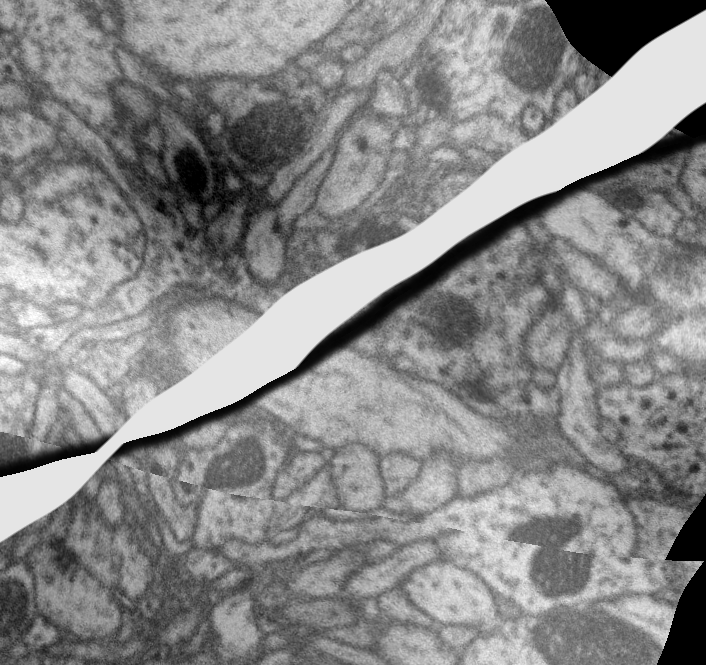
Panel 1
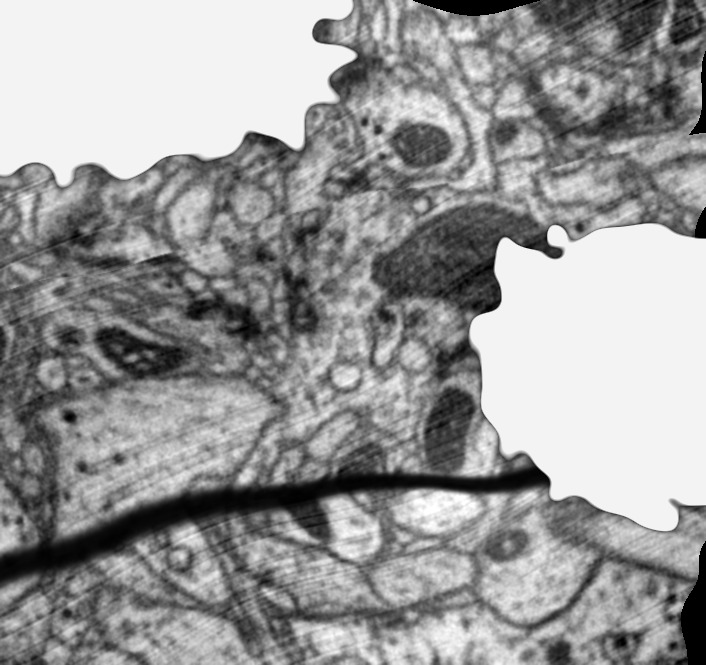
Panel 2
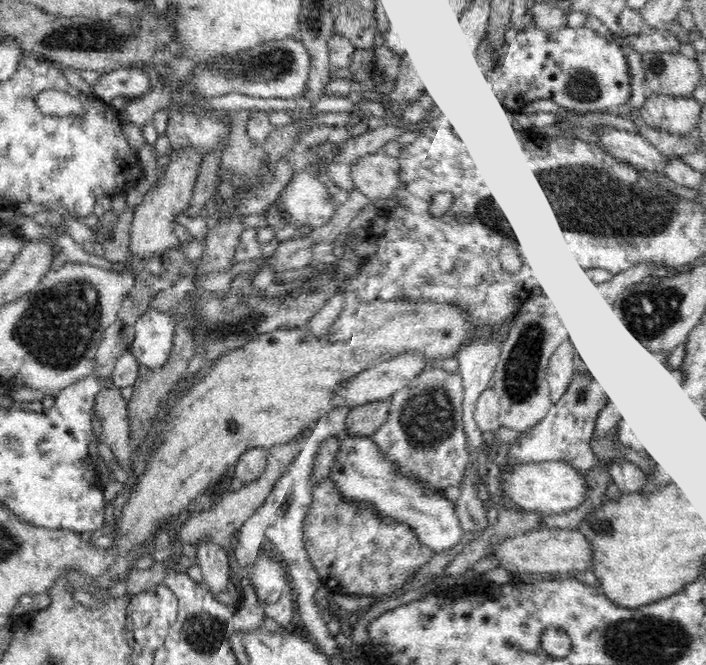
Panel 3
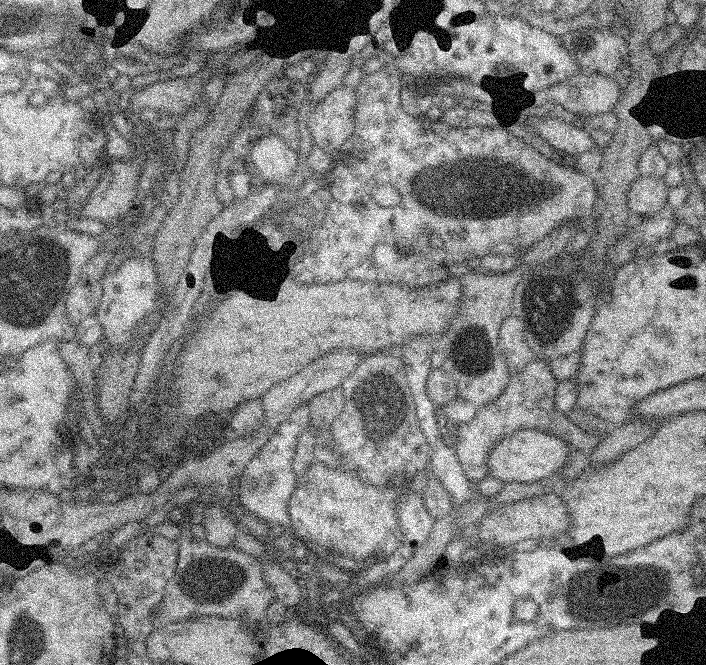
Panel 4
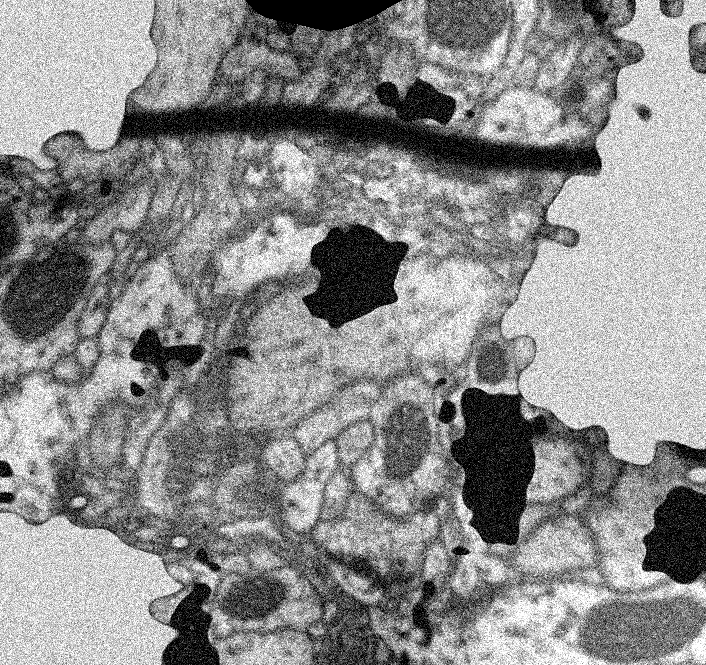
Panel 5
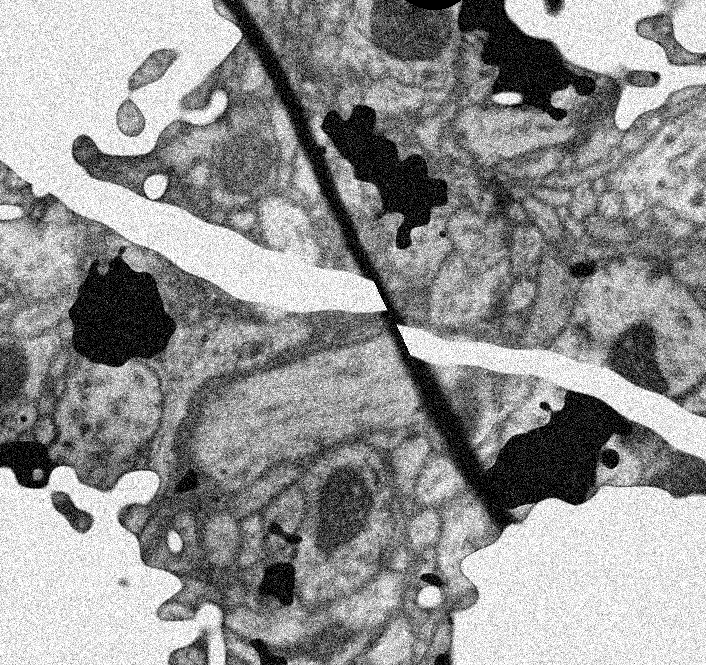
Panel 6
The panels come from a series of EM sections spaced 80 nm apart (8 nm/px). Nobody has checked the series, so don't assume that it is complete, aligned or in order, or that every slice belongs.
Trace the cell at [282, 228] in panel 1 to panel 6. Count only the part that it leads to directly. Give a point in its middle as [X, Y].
[308, 179]

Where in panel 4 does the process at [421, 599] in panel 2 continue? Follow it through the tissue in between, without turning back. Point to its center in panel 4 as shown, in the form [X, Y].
[541, 518]

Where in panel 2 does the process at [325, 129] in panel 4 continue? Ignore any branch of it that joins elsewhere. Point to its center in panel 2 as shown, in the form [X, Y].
[254, 207]

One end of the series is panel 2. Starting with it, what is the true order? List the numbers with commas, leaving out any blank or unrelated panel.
2, 3, 4, 5, 6, 1

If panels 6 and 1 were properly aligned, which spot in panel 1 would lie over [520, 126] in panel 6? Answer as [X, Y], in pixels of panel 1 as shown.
[600, 216]

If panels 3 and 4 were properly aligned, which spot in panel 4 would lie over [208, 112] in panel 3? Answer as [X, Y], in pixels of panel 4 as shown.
[163, 74]

